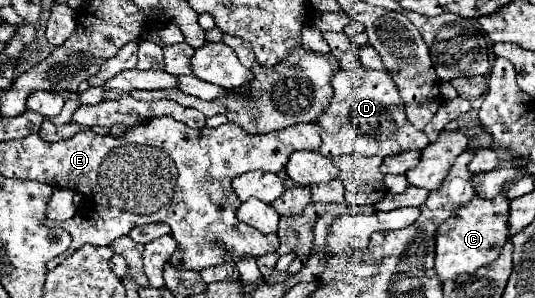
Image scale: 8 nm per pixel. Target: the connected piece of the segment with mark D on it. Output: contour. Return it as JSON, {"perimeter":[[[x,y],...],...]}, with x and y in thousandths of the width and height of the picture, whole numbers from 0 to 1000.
{"perimeter":[[[639,235],[624,255],[624,322],[621,329],[643,329],[639,336],[621,336],[609,376],[591,403],[606,443],[602,443],[602,490],[594,510],[606,523],[639,523],[639,517],[677,517],[677,523],[736,523],[751,503],[793,503],[800,483],[800,456],[785,436],[778,436],[755,369],[751,369],[751,329],[744,315],[744,295],[736,289],[729,248],[721,235]]]}

